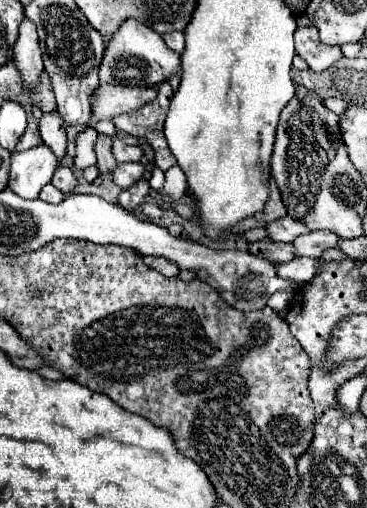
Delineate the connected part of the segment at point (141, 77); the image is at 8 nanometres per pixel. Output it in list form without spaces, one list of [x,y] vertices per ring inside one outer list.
[[[127,18],[119,30],[109,38],[103,62],[99,68],[99,84],[119,84],[119,86],[157,86],[171,74],[177,74],[181,66],[181,56],[167,48],[161,34],[145,26],[135,18]]]

